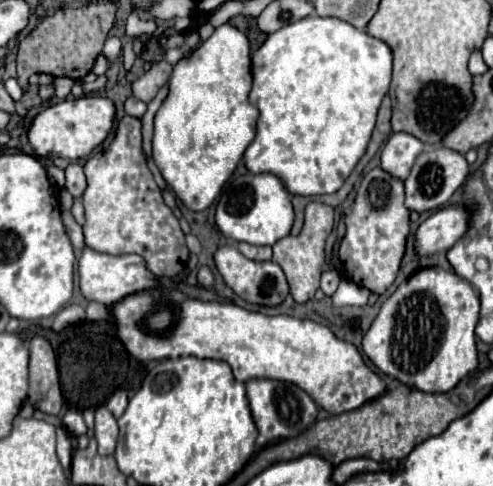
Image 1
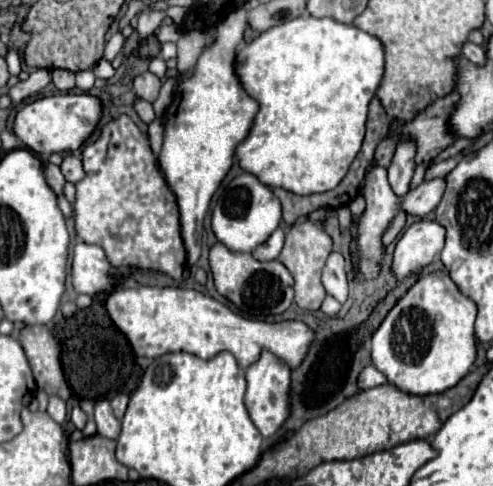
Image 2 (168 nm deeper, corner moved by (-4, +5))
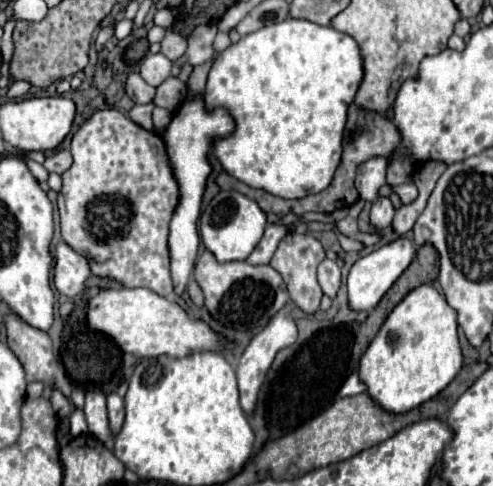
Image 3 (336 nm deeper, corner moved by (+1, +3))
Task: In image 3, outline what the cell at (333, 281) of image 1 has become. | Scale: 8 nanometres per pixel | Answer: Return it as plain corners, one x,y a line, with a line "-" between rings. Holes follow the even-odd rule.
323,260
319,264
319,270
317,270
317,280
323,288
323,292
329,296
329,298
335,298
339,286
341,286
341,268
333,262
333,260

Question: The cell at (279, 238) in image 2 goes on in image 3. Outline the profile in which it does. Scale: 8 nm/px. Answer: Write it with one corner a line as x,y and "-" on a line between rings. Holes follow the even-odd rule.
267,224
263,238
259,240
257,248
251,252
251,256
247,258
249,264
269,264
273,252
277,250
281,238
287,234
285,226
275,226
275,224

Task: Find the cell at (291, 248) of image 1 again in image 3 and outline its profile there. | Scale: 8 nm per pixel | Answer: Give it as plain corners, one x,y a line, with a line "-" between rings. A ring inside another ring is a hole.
287,232
287,236
279,242
279,248
275,250
275,254
269,262
269,266
275,268
283,276
283,282
285,282
285,286
289,290
289,296
295,302
295,306
299,306
307,314
313,314
319,308
319,302
321,302
321,296
323,296
321,286
317,282
317,266
323,258
325,258
323,246
313,234
309,234
309,232
307,234

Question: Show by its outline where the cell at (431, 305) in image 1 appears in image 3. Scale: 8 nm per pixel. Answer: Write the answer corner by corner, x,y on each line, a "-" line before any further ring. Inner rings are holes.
423,284
411,290
387,316
361,356
357,376
379,408
389,414
405,414
437,396
457,376
461,366
457,314
431,284

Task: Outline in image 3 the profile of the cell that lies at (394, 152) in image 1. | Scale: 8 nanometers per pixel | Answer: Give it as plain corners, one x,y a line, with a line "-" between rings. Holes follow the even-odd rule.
379,198
377,202
373,202
371,212
369,212
371,226
373,226
375,230
387,228
387,226
391,224
391,220
393,220
393,214
395,214
395,210
393,210
389,198

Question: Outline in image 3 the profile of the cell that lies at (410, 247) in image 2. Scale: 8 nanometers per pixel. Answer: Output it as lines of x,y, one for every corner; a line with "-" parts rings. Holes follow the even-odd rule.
399,238
391,244
381,246
379,250
373,250
371,254
359,258
349,276
347,276
347,300
349,300
349,308
355,312
361,310
371,310
379,304
379,300
383,298
383,294
393,286
393,282
403,274
403,270
411,264
411,260
415,258
415,246
409,238

